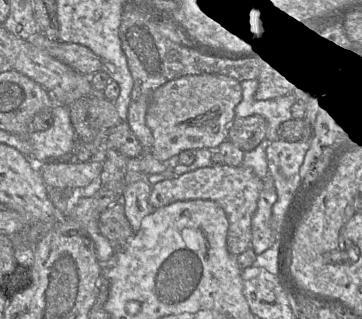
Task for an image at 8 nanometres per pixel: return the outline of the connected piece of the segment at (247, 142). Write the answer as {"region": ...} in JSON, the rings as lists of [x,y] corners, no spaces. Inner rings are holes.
{"region":[[[261,115],[235,116],[229,126],[228,140],[246,152],[266,139],[267,130],[268,122]]]}

